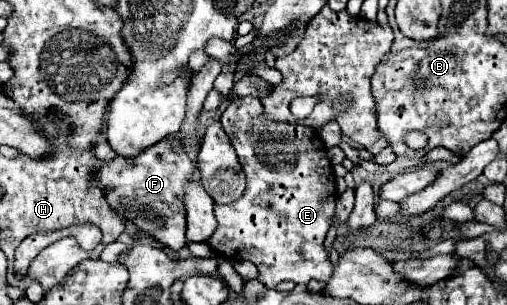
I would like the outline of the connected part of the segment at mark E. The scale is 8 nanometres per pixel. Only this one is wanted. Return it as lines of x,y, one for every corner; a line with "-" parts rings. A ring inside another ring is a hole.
256,96
236,98
220,118
230,142
240,158
240,164
246,174
246,190
244,194
228,204
228,206
214,206
214,214
218,220
218,228
208,240
212,250
234,262
234,260
250,260
258,266
258,280
268,286
276,288
280,282
294,282
294,284
308,284
310,280
328,280
332,276
334,266
324,250
324,238
332,224
334,216
334,200
336,200
336,176
332,172
332,164
326,156
326,146
320,142
320,136
304,126
304,124
288,124
288,122
268,122
264,118
262,104

